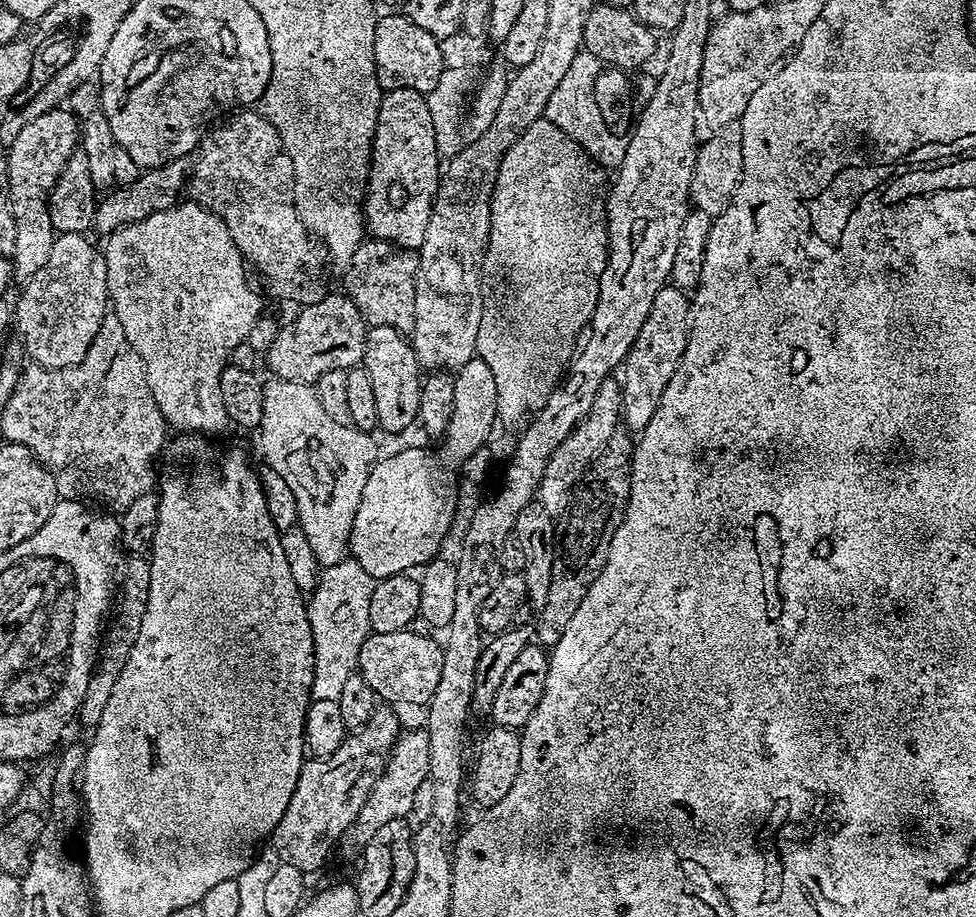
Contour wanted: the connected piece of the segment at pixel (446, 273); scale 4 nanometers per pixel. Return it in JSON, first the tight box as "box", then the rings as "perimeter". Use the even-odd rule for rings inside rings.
{"box":[410,256,486,370],"perimeter":[[[442,256],[436,264],[416,265],[415,324],[410,339],[421,369],[457,370],[475,357],[478,329],[484,309],[485,266],[486,260],[450,260],[446,256]]]}

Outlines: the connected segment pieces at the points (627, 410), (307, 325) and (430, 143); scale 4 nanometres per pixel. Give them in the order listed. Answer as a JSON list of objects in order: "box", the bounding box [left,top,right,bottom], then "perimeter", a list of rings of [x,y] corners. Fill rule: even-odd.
[{"box":[618,286,691,434],"perimeter":[[[666,286],[654,294],[654,306],[650,306],[650,314],[646,314],[646,322],[642,322],[642,330],[638,330],[638,338],[634,338],[634,346],[630,346],[626,354],[622,365],[624,381],[618,384],[622,393],[622,424],[632,434],[639,434],[646,422],[654,418],[662,390],[666,390],[670,378],[674,378],[674,370],[678,370],[678,362],[682,362],[691,325],[689,293],[675,286]]]},{"box":[266,291,370,385],"perimeter":[[[329,291],[312,304],[301,307],[292,324],[284,324],[278,330],[274,342],[270,342],[266,359],[271,374],[278,380],[299,380],[311,385],[326,370],[355,368],[363,361],[366,334],[370,327],[364,315],[343,291]]]},{"box":[362,88,442,250],"perimeter":[[[393,88],[381,95],[372,143],[372,165],[368,167],[368,186],[362,205],[364,227],[369,237],[413,250],[419,250],[423,244],[442,171],[442,157],[436,151],[434,123],[425,97],[423,92],[405,88]]]}]

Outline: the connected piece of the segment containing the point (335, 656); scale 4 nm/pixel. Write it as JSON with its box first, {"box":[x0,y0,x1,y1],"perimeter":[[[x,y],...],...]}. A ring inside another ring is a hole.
{"box":[307,558,374,701],"perimeter":[[[353,558],[329,564],[321,571],[315,588],[307,597],[310,630],[314,638],[314,682],[312,699],[339,701],[346,678],[357,671],[359,650],[366,641],[370,626],[370,594],[374,579]]]}

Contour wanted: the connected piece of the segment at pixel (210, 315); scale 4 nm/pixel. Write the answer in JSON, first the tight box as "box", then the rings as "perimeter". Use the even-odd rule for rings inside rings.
{"box":[103,202,260,432],"perimeter":[[[199,202],[177,203],[175,208],[150,214],[150,218],[113,232],[103,249],[108,275],[108,294],[114,318],[122,322],[129,342],[144,358],[144,369],[154,373],[152,396],[165,421],[180,420],[184,428],[204,427],[212,432],[228,415],[220,405],[220,372],[226,360],[211,356],[208,348],[228,348],[236,336],[236,316],[240,319],[240,336],[247,338],[250,326],[260,319],[260,298],[244,277],[246,261],[234,246],[230,230],[223,219]]]}

